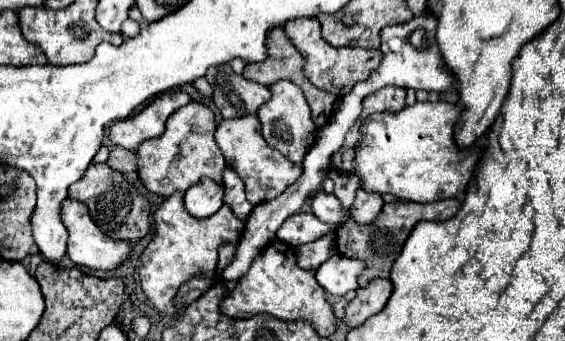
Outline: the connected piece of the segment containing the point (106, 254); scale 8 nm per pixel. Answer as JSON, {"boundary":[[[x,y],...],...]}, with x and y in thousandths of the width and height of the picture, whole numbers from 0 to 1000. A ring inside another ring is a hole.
{"boundary":[[[115,584],[108,595],[108,648],[112,648],[112,660],[115,660],[119,683],[122,683],[119,748],[133,777],[196,795],[196,789],[207,789],[228,754],[228,742],[235,730],[235,718],[225,718],[225,707],[200,707],[196,695],[179,683],[175,666],[161,648],[154,607],[147,595],[140,595],[140,589]]]}

